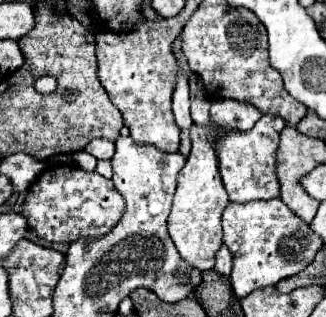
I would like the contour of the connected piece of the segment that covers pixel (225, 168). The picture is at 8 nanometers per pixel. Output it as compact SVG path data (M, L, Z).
M262 115L260 121L248 133L218 133L216 137L216 155L220 163L220 175L228 191L230 201L250 203L250 201L268 201L280 195L280 181L276 175L276 151L280 141L280 131L286 127L286 121L276 115Z

